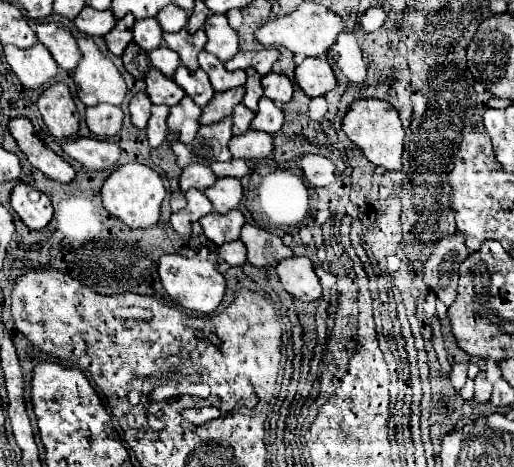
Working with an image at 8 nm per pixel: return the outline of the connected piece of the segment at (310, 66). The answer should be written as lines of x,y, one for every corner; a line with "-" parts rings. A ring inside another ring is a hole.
306,58
300,66
296,66
294,80
300,90
310,98
324,96
336,86
334,72
324,58

